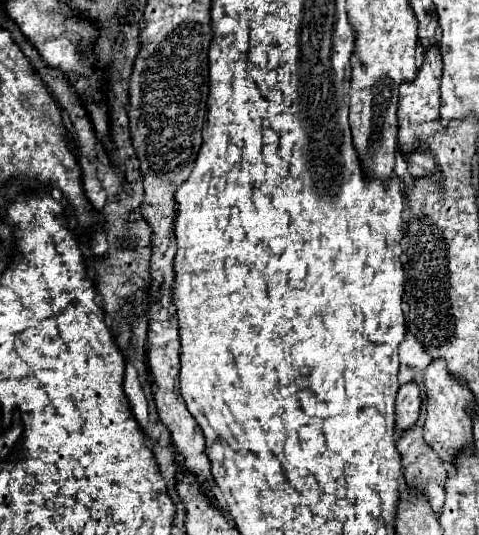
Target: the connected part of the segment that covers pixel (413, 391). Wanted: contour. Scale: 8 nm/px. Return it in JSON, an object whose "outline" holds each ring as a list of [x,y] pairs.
{"outline":[[[409,381],[409,383],[399,387],[395,415],[397,415],[397,425],[401,431],[415,425],[419,411],[421,411],[421,403],[423,403],[421,401],[421,389],[415,381]]]}

